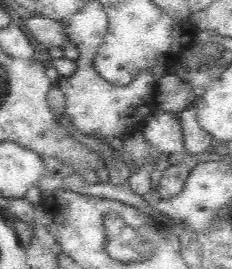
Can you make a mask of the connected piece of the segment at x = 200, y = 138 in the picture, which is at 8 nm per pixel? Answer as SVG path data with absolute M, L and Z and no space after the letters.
M191 104L187 110L183 110L181 114L177 114L179 122L181 122L181 130L183 130L183 144L185 150L193 156L205 156L207 150L211 148L211 140L213 136L209 136L201 126L199 120L195 116L195 104Z

